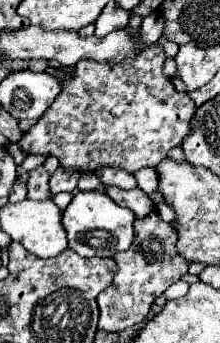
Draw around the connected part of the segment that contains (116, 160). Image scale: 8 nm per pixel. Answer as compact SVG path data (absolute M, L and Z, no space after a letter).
M126 30L138 49L136 59L124 61L120 65L82 59L74 65L74 73L68 73L62 67L58 69L64 73L62 91L58 99L48 107L48 111L40 117L40 121L22 133L18 147L24 153L56 157L60 161L60 167L70 173L94 173L102 167L118 167L128 173L136 173L144 167L156 169L158 163L166 159L170 149L184 143L184 137L190 133L190 119L196 111L194 101L186 93L178 93L170 79L162 73L162 63L166 59L162 47L154 43L140 43L140 30Z

